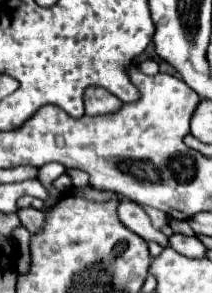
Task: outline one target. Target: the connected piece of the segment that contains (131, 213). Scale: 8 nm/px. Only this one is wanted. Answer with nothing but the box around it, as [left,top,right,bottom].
[117,199,167,247]

